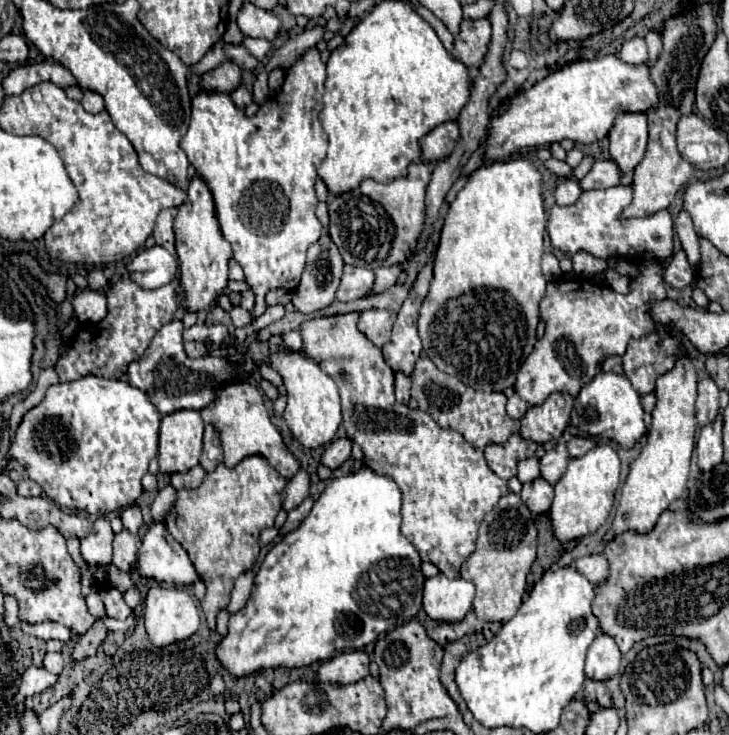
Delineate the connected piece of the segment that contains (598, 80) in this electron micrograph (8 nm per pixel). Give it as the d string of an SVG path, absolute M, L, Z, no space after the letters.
M612 54L594 60L580 58L520 92L502 114L490 118L486 158L502 160L520 148L544 146L564 138L592 144L610 132L620 112L648 112L656 104L658 90L650 78L648 64L632 66Z

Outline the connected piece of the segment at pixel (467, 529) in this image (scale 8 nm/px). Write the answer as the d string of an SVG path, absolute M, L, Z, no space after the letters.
M348 312L304 322L300 326L302 352L318 362L322 372L326 372L338 384L344 430L348 438L362 448L366 466L370 466L370 470L374 470L376 474L394 478L394 482L402 490L402 536L414 542L422 562L434 564L448 578L458 578L462 562L476 548L478 526L484 514L490 512L504 494L508 494L508 482L498 478L488 468L484 454L472 448L456 430L440 428L430 418L430 414L422 410L410 410L406 406L394 410L398 406L398 402L394 400L394 370L386 364L382 350L358 330L358 318L360 312Z

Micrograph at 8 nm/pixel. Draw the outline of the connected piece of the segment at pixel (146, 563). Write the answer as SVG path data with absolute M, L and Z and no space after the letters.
M154 522L142 538L142 550L134 564L140 576L172 586L188 586L198 580L194 564L180 542L172 538L164 522Z

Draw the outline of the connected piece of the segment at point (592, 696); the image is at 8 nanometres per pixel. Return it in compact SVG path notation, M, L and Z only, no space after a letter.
M586 680L586 684L584 684L584 698L586 698L586 702L596 702L602 708L610 708L612 706L612 698L610 698L610 692L604 686L604 682Z

